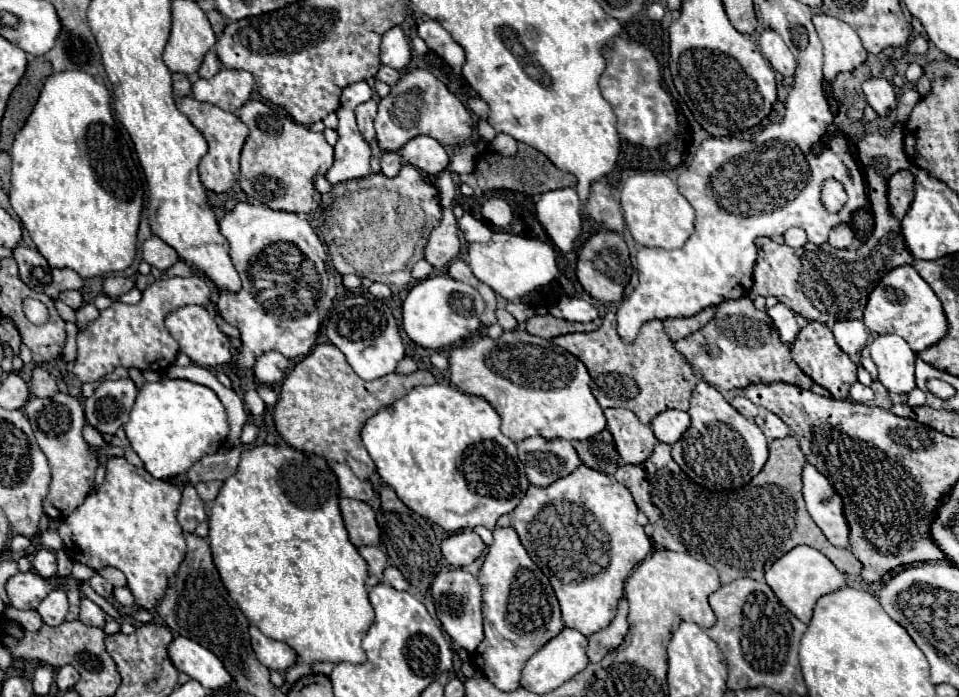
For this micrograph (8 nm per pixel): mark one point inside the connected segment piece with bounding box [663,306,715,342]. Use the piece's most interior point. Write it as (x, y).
(676, 328)

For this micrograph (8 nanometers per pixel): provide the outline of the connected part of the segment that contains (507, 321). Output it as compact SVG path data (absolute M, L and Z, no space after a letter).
M497 308L495 316L497 316L497 322L501 324L503 330L511 330L511 328L517 328L517 326L519 326L517 320L515 320L515 318L505 310L505 308Z

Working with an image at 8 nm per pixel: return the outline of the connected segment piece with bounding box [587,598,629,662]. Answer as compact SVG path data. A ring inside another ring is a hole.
M623 598L619 602L619 612L613 618L613 622L607 628L603 628L601 632L589 636L589 648L587 648L589 662L599 662L607 652L615 650L623 642L623 638L625 638L625 634L629 630L627 614L629 614L629 604Z

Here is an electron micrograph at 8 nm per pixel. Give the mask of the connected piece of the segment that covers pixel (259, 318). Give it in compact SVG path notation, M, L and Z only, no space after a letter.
M239 202L221 222L219 228L231 246L231 260L241 276L243 288L239 294L229 294L219 290L219 314L225 322L239 328L243 348L237 354L237 364L241 370L249 370L255 358L263 352L277 350L285 358L307 356L315 344L319 326L327 310L331 308L335 296L335 280L327 272L325 248L319 236L313 232L307 220L301 220L297 214L271 210L263 204Z

